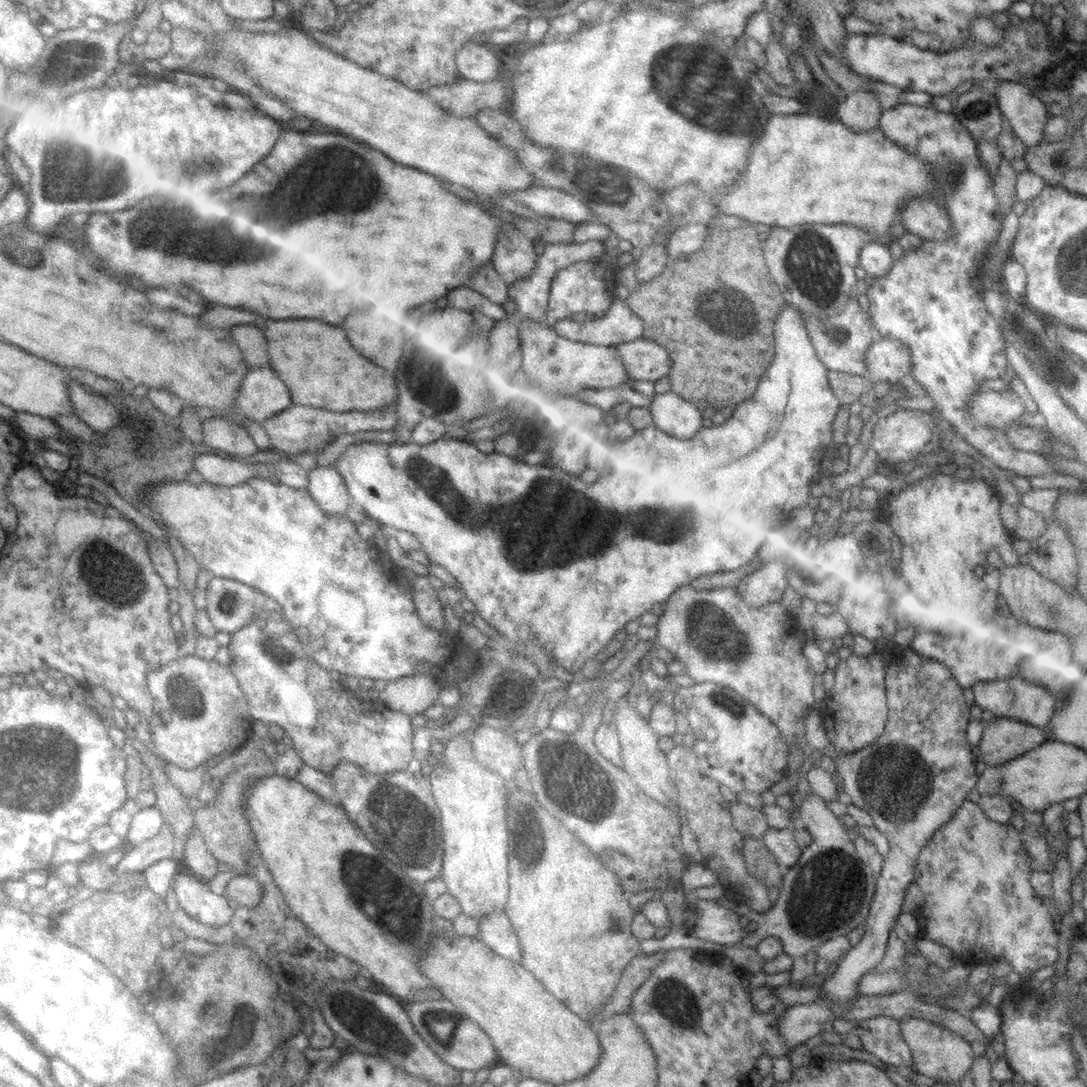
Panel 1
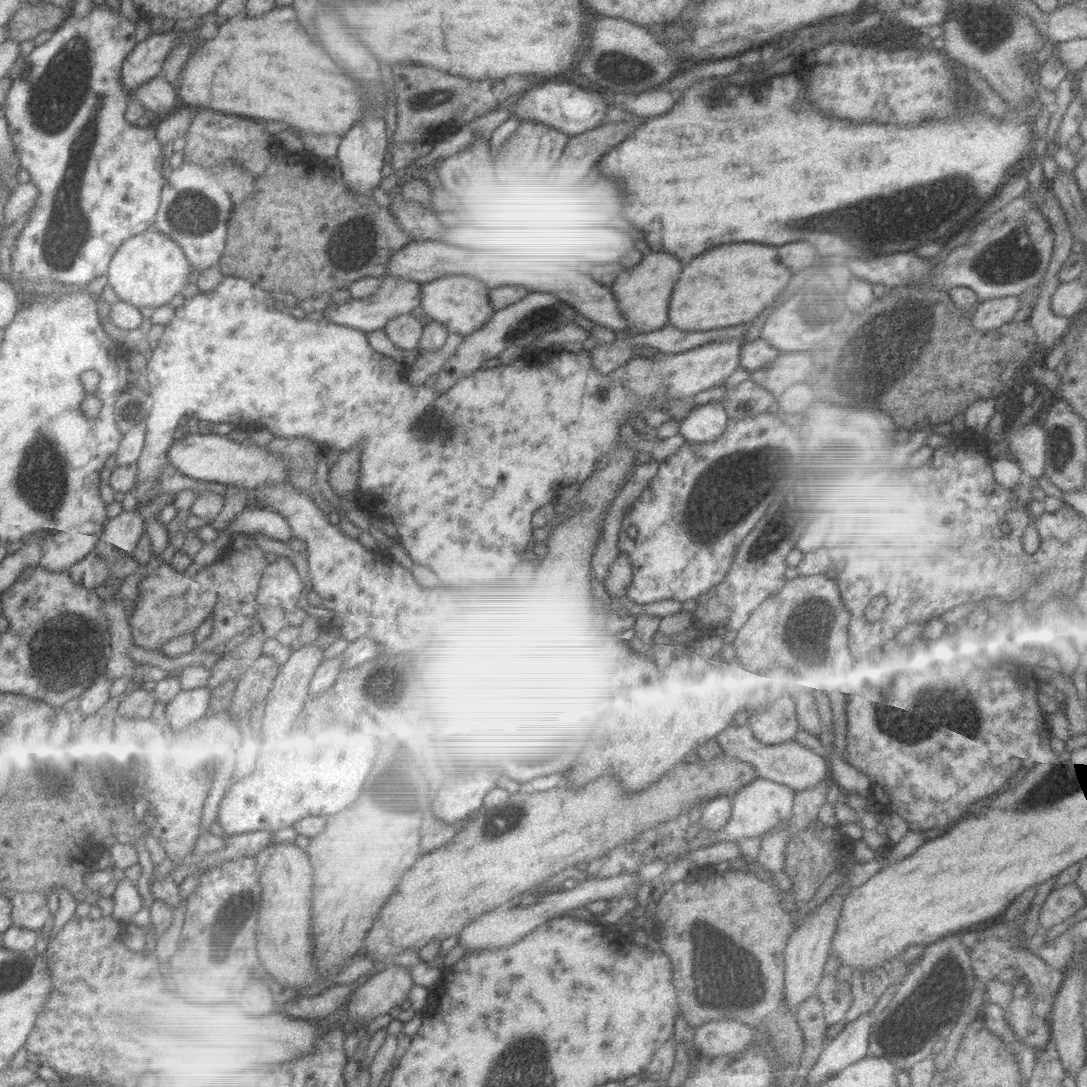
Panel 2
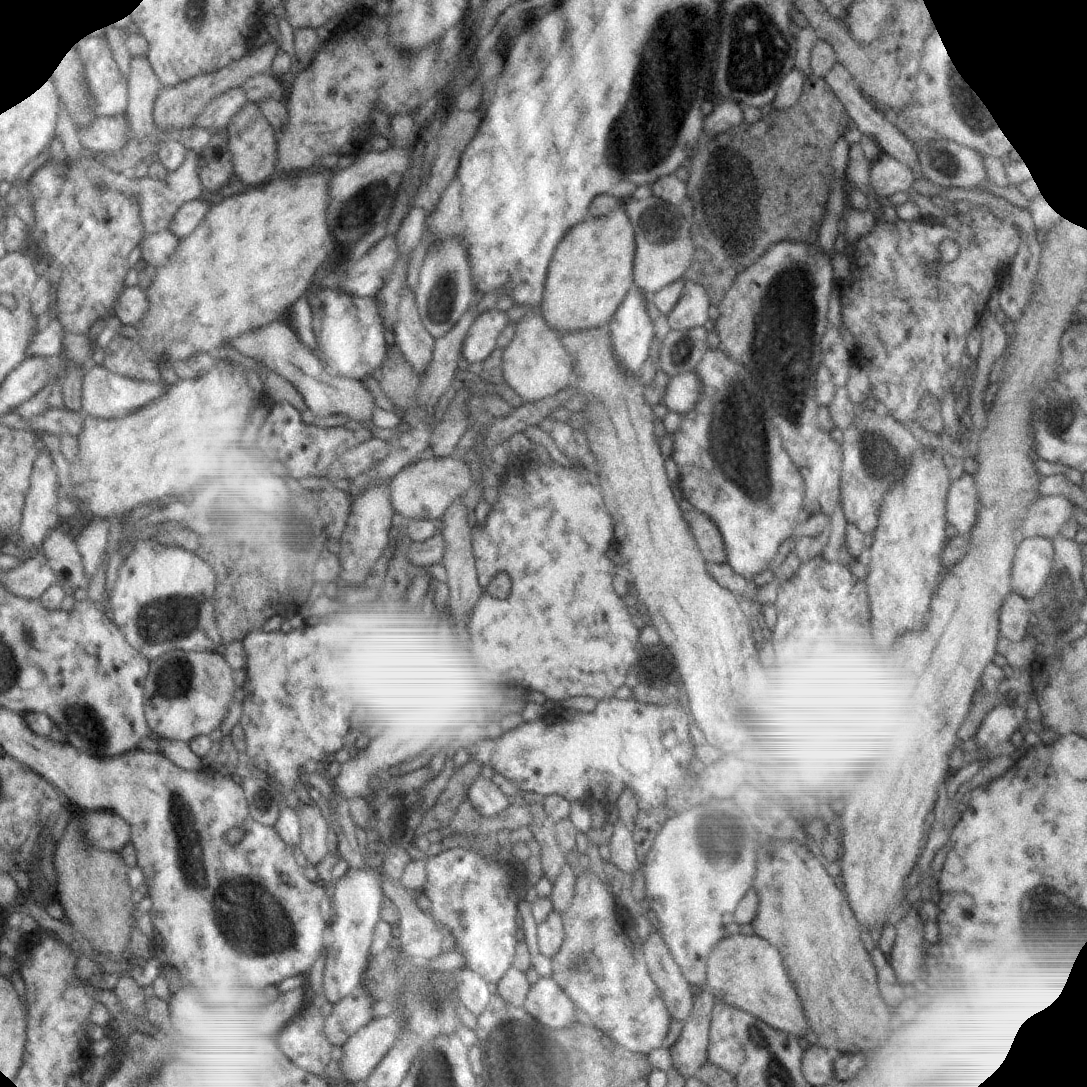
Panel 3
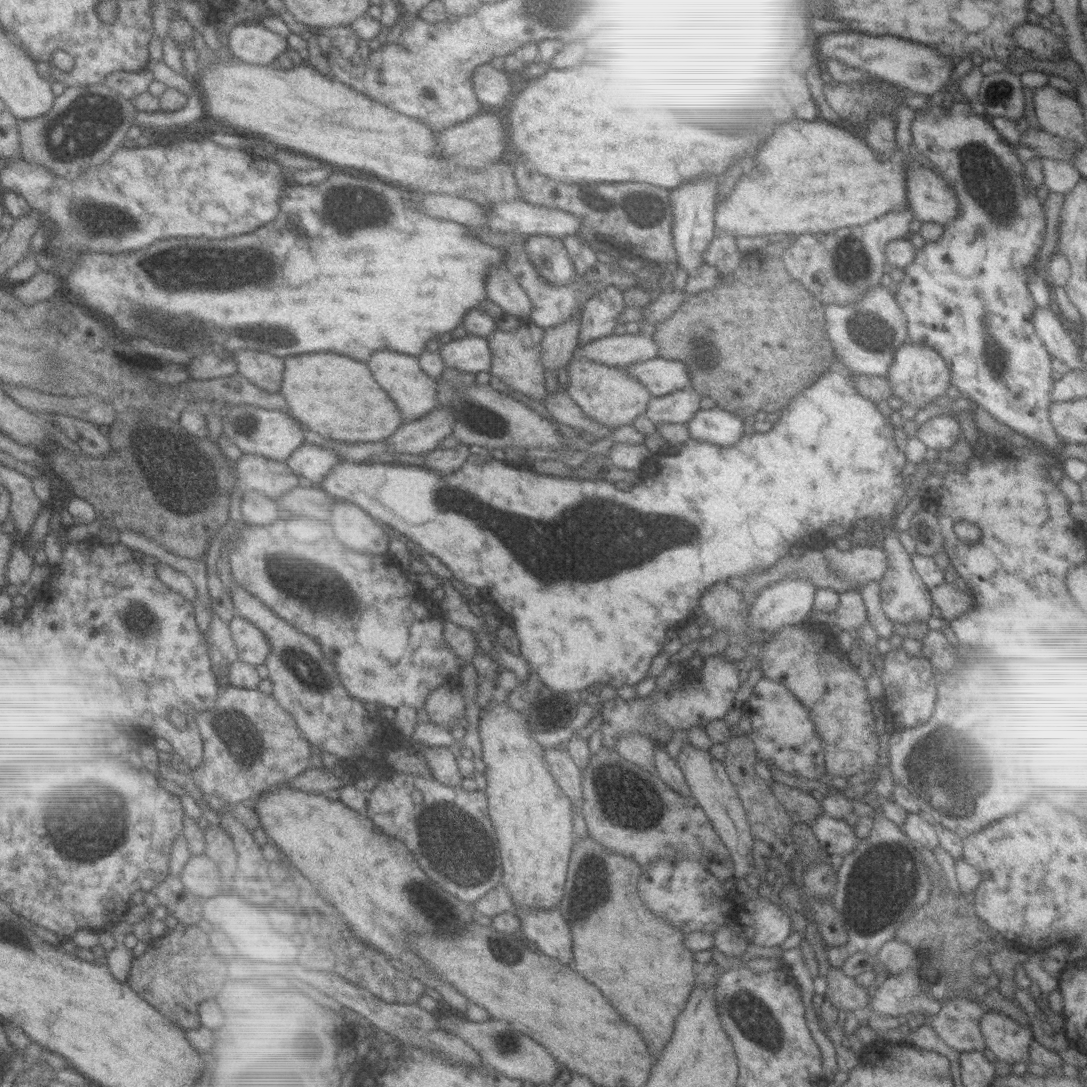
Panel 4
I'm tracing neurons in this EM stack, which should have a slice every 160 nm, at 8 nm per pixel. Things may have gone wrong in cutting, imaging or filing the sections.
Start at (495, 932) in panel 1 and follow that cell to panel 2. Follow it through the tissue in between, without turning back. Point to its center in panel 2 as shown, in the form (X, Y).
(461, 796)

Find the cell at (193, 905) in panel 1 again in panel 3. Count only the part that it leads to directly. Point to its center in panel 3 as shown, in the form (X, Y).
(1033, 557)

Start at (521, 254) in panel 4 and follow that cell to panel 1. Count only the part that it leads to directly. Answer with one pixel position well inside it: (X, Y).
(531, 294)

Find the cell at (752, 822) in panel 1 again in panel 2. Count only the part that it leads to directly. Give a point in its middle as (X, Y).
(231, 666)

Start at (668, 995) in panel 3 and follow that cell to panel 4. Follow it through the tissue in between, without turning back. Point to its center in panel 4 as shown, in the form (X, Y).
(708, 781)

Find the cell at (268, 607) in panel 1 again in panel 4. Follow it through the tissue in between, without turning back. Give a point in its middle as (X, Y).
(254, 646)

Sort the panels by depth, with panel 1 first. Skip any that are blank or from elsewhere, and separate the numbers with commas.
1, 4, 2, 3

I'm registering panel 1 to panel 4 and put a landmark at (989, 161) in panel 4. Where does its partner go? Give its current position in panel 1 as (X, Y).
(959, 165)

